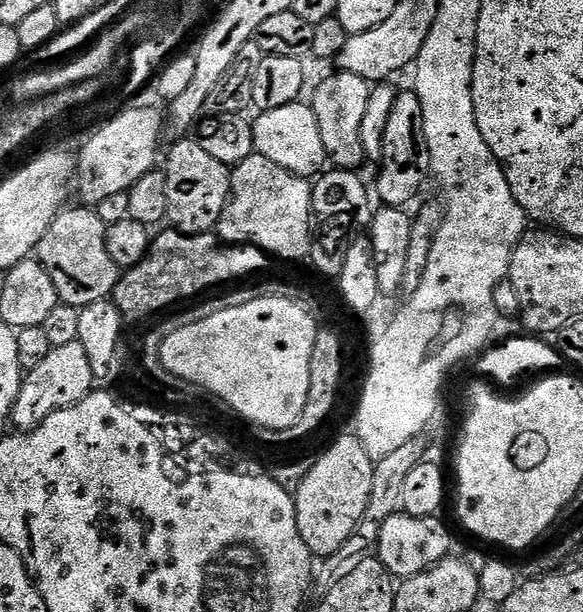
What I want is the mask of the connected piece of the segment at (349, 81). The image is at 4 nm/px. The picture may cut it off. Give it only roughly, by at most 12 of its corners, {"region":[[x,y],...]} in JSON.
{"region":[[334,72],[309,98],[332,167],[365,162],[372,83]]}

